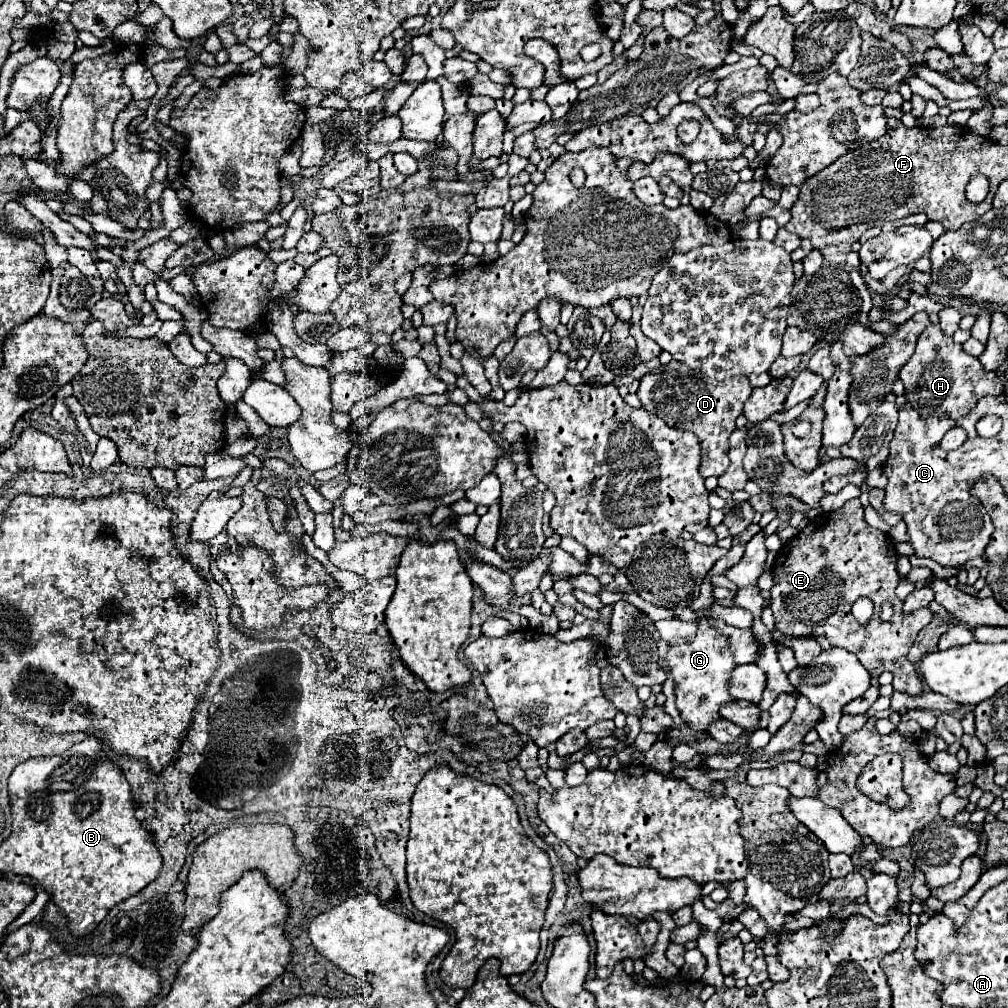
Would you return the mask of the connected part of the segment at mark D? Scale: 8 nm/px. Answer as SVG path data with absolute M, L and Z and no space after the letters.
M671 361L669 365L659 367L653 373L647 373L641 379L637 397L641 399L643 407L649 413L655 413L661 417L667 425L691 431L701 441L701 477L719 477L729 467L727 447L729 447L729 435L735 429L737 417L743 413L743 403L749 399L753 387L747 377L739 375L733 379L725 379L725 383L713 383L707 375L693 373L693 369Z

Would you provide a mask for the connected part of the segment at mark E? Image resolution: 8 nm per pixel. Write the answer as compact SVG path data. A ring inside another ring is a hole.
M857 499L845 503L839 511L815 517L789 541L789 545L785 545L785 549L781 549L771 573L771 609L779 631L791 637L827 637L831 645L855 653L873 677L891 671L895 691L907 695L923 691L923 681L919 679L915 665L907 661L907 653L915 643L917 633L931 623L933 613L927 607L903 615L903 601L895 597L895 587L899 585L897 549L889 535L867 525L863 507ZM859 597L869 597L875 605L873 617L867 623L857 623L851 613L851 605ZM883 601L891 601L895 609L889 621L879 617Z

